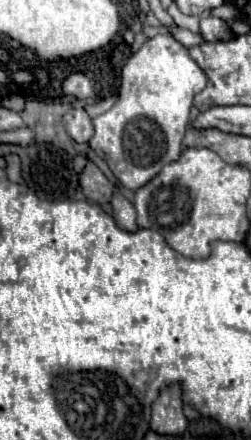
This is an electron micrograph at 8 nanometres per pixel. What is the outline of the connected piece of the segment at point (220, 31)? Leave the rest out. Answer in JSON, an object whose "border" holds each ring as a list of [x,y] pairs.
{"border":[[[204,17],[200,23],[200,35],[206,41],[228,41],[232,37],[232,31],[224,19]]]}

